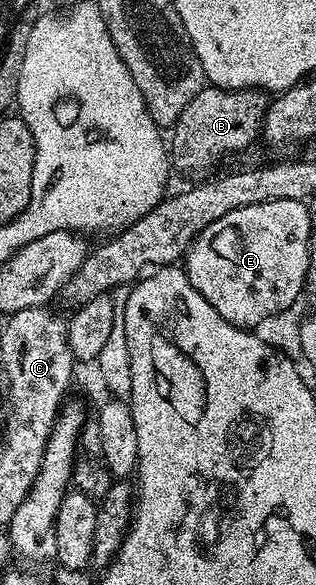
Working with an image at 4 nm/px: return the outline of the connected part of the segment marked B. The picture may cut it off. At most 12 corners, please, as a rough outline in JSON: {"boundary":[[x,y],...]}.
{"boundary":[[208,84],[182,108],[170,162],[208,173],[261,135],[265,91]]}

